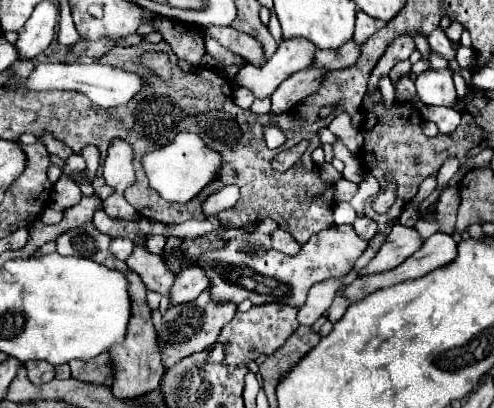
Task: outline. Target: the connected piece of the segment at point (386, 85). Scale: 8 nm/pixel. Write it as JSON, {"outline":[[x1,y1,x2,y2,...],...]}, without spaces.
{"outline":[[386,76,386,80,382,80,382,84,380,84,380,92,382,92,385,107,391,108,394,104,395,94,394,86,392,86,392,82,390,82,388,76]]}

